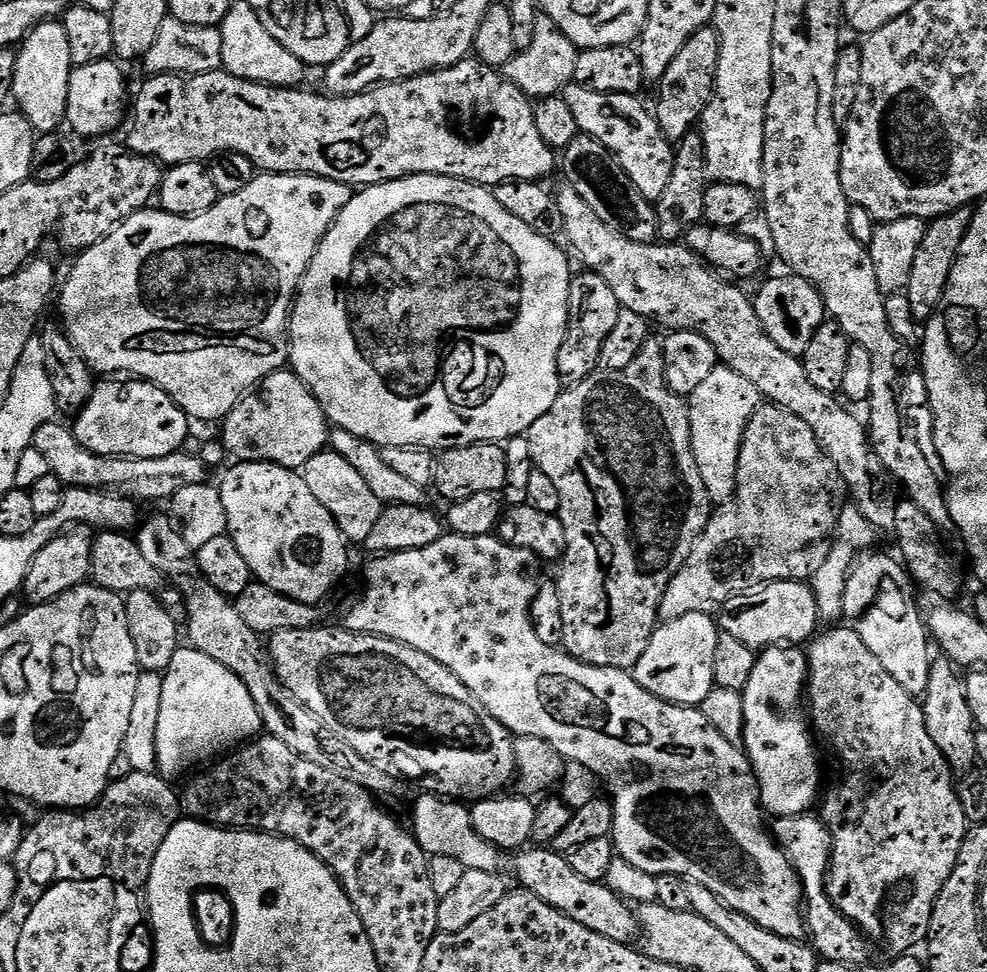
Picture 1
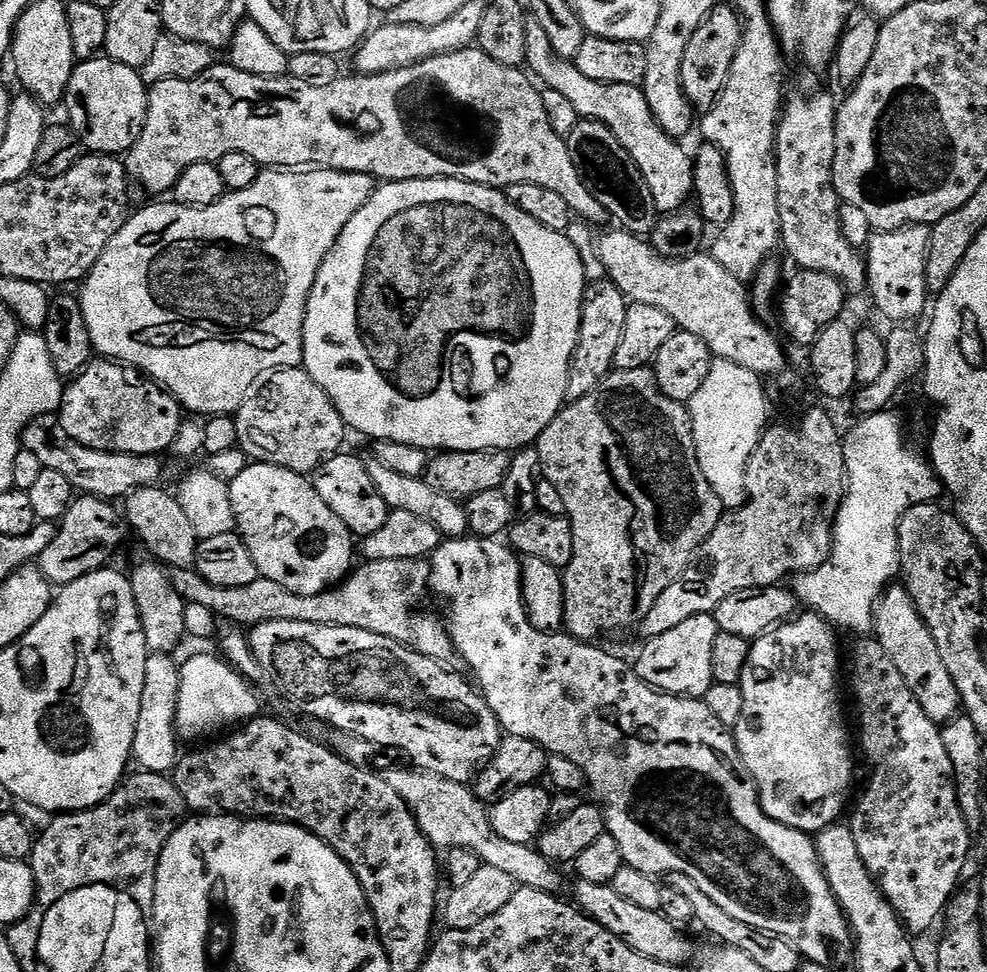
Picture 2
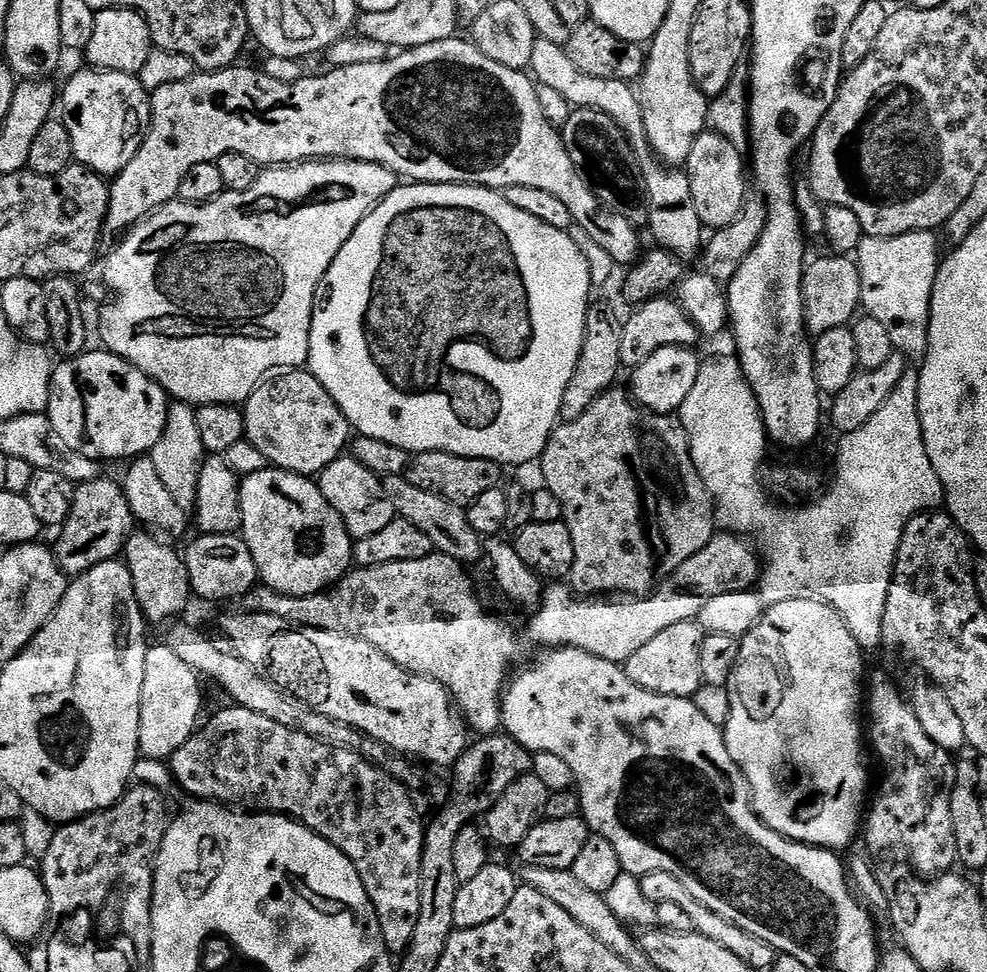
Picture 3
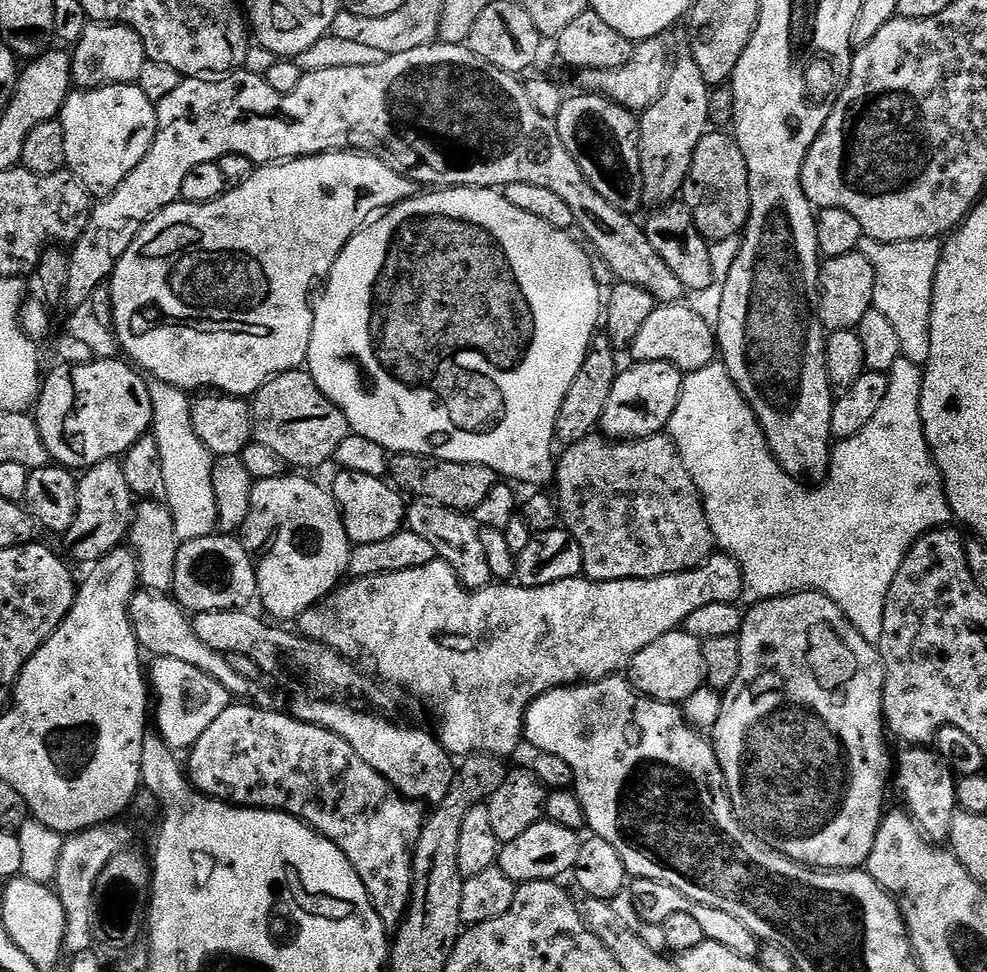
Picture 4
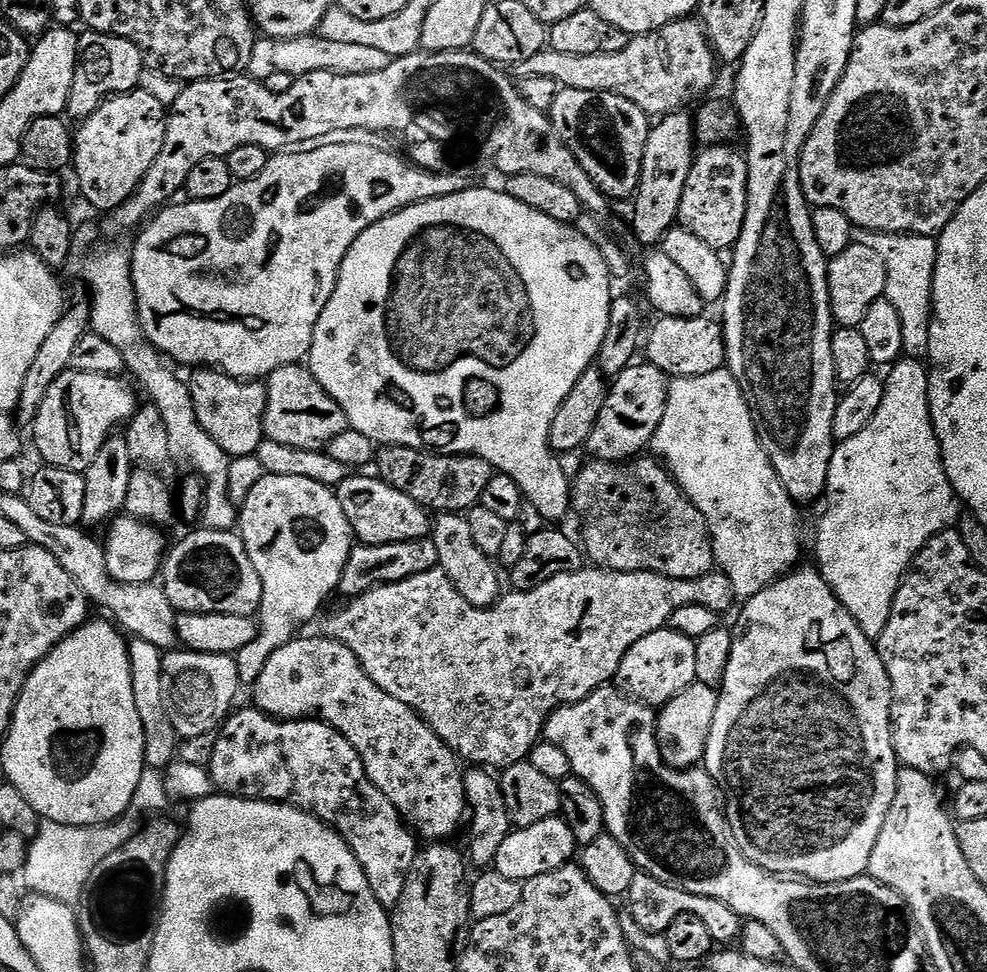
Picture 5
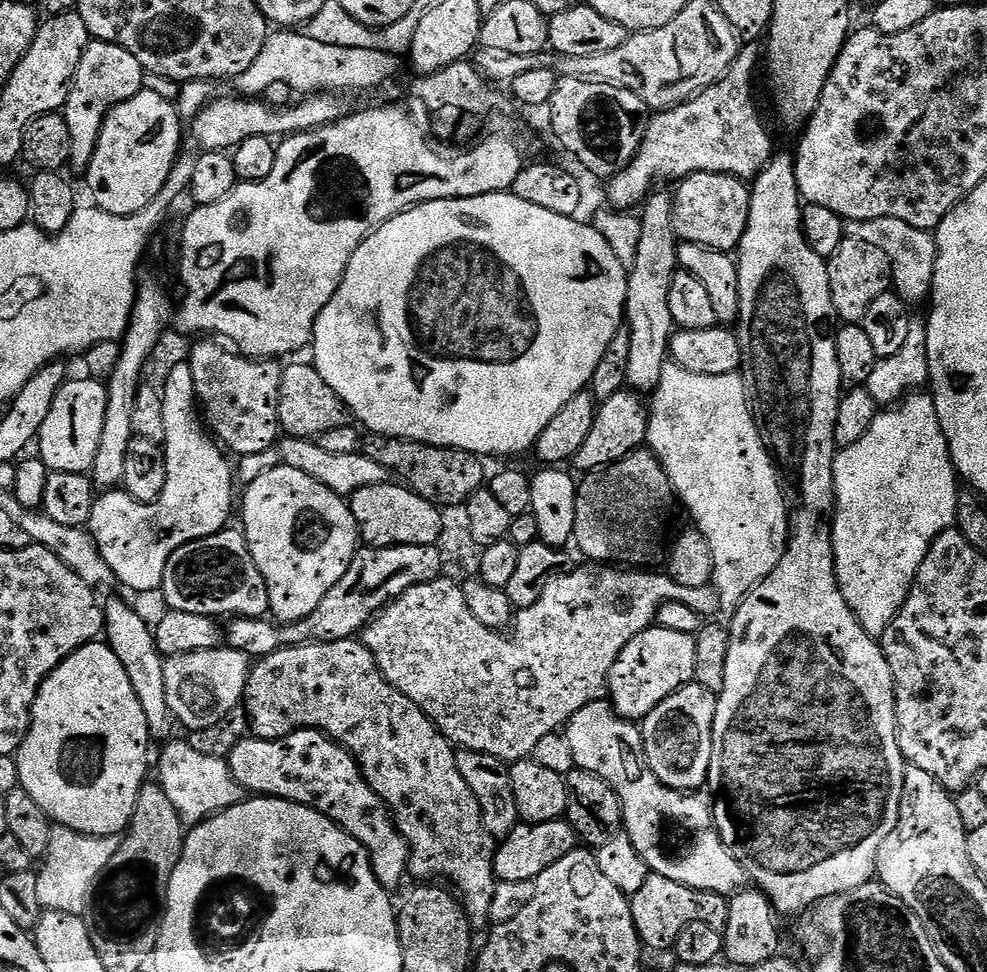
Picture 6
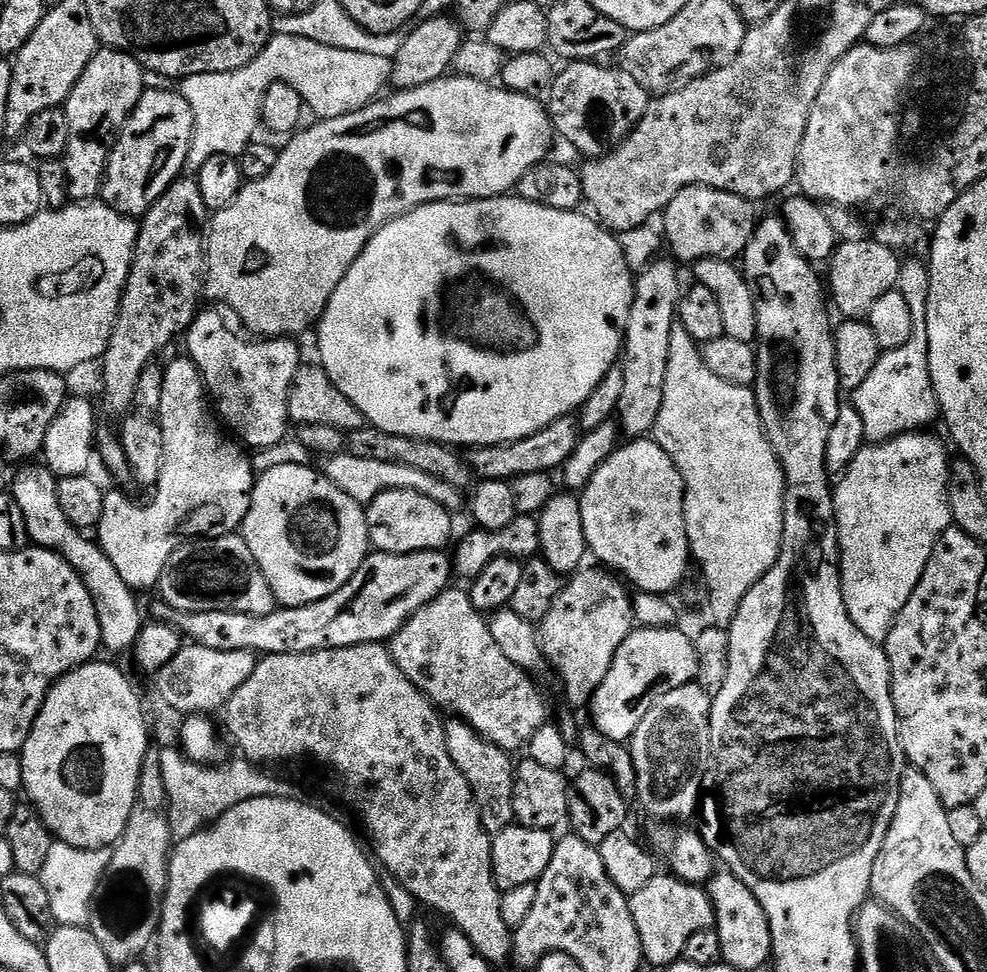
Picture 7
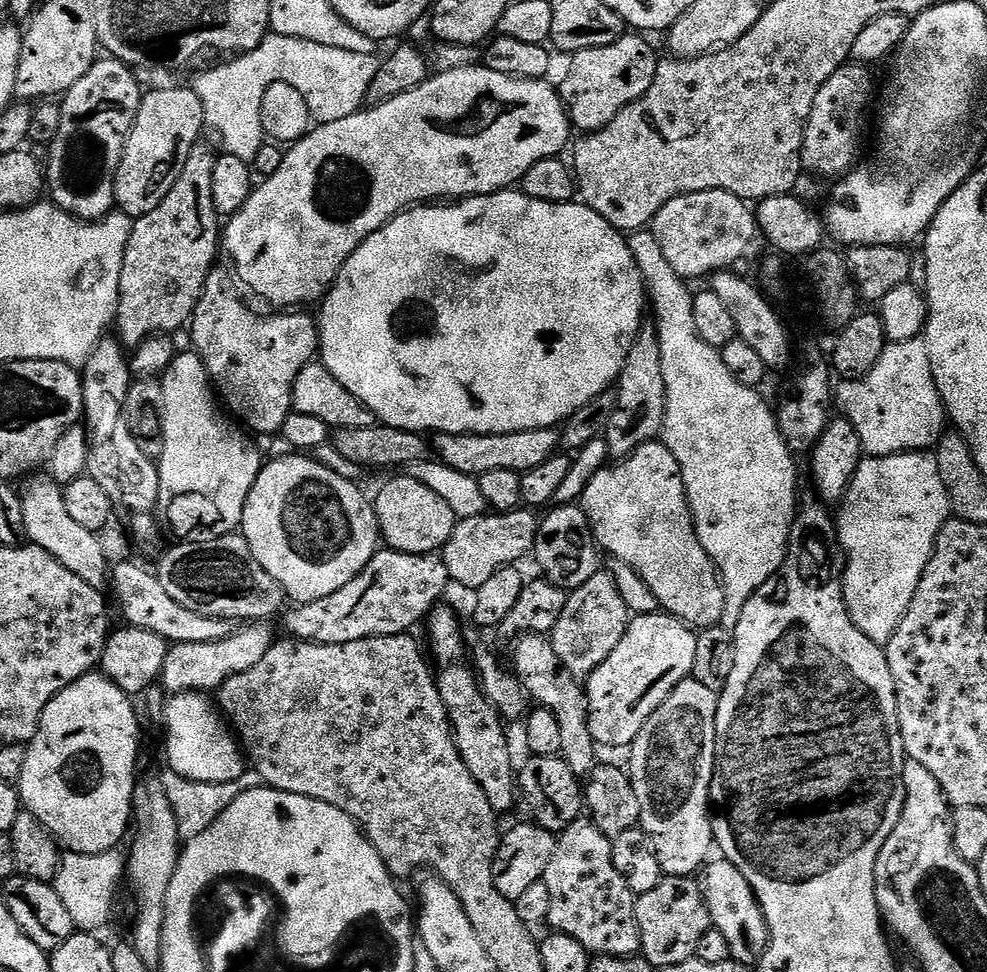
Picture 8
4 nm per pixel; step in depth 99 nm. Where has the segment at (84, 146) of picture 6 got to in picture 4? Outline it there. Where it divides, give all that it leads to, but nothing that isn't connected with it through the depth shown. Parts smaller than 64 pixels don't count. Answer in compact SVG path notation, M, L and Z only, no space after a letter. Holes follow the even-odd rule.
M90 22L82 38L71 49L72 79L77 89L105 88L107 84L137 83L148 55L139 34L127 24Z

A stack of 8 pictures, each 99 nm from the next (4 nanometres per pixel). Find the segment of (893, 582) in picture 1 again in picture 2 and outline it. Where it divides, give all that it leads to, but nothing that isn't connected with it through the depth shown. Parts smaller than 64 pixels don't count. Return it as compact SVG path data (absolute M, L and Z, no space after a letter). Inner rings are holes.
M902 586L884 589L872 613L872 632L882 650L886 650L886 654L894 662L894 666L898 666L898 674L906 678L906 686L912 688L918 706L922 708L926 718L937 726L955 720L962 708L960 695L954 686L954 680L950 678L950 672L946 670L946 666L942 666L941 655L934 646L934 638Z

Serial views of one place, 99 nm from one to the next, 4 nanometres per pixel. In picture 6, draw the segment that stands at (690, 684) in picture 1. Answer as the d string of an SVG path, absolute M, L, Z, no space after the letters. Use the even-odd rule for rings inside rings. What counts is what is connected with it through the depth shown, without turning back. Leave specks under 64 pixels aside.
M659 626L648 628L635 636L618 654L618 662L608 675L607 695L616 714L624 720L643 721L670 694L682 686L693 683L696 678L694 670L695 636L678 634L678 630L666 630Z

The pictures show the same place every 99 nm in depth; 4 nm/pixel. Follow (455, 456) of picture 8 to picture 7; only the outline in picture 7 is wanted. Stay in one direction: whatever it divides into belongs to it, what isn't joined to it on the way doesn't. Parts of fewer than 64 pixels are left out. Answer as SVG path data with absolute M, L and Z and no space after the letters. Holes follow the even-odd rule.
M563 416L553 422L549 428L530 434L521 440L509 444L491 444L481 448L469 447L466 452L468 465L480 480L512 481L522 474L549 474L563 469L564 464L574 454L582 435L582 429L572 416Z

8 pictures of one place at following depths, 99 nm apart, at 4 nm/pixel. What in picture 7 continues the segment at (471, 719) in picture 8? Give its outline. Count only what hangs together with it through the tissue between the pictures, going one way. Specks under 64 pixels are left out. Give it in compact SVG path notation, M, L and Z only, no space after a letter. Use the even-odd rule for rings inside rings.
M452 718L445 723L446 746L450 750L450 758L454 758L454 766L462 770L466 782L470 782L476 801L480 803L480 813L484 822L484 829L489 834L495 834L513 827L516 815L514 814L514 782L516 770L514 760L509 753L497 744L478 735L465 720Z

